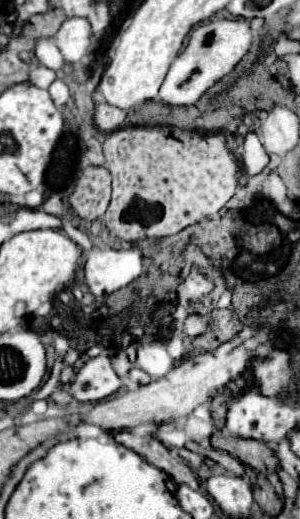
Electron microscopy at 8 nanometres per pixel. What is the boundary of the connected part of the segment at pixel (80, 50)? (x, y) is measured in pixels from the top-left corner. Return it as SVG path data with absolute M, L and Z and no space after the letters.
M69 17L55 35L55 43L67 63L81 61L91 47L91 23L85 17Z

